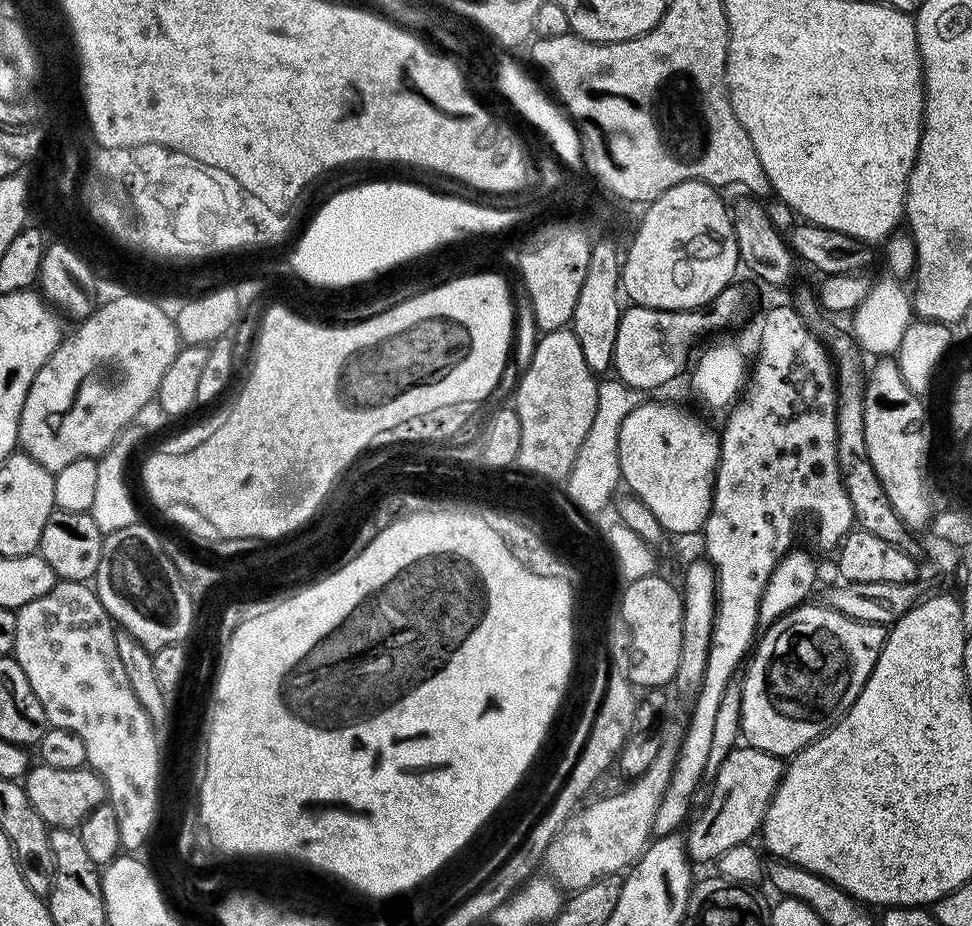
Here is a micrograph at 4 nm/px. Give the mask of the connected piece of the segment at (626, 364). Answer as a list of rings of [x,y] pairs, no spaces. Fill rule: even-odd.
[[[729,286],[699,310],[667,312],[661,308],[647,308],[645,304],[625,307],[620,314],[618,338],[614,342],[612,362],[615,379],[645,394],[651,393],[651,388],[660,388],[670,383],[684,367],[689,367],[688,355],[696,339],[707,332],[720,332],[730,327],[743,304],[743,294],[736,286]]]

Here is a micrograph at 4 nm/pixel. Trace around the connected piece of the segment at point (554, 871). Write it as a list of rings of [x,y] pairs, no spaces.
[[[631,781],[622,792],[596,800],[588,806],[583,805],[562,824],[558,834],[547,847],[542,863],[543,867],[550,872],[548,873],[549,877],[557,884],[558,888],[566,892],[584,889],[604,876],[617,875],[625,871],[639,859],[650,842],[653,833],[652,822],[660,801],[659,795],[650,796],[640,784],[639,781]]]

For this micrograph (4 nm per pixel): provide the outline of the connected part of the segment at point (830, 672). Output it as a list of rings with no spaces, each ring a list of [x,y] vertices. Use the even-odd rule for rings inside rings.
[[[805,602],[790,609],[779,620],[763,629],[743,669],[744,682],[739,685],[740,730],[743,739],[748,739],[745,741],[751,747],[781,758],[795,756],[800,749],[824,735],[851,708],[862,686],[866,686],[886,639],[886,628],[883,624],[855,620],[835,612],[823,603],[812,603]]]

